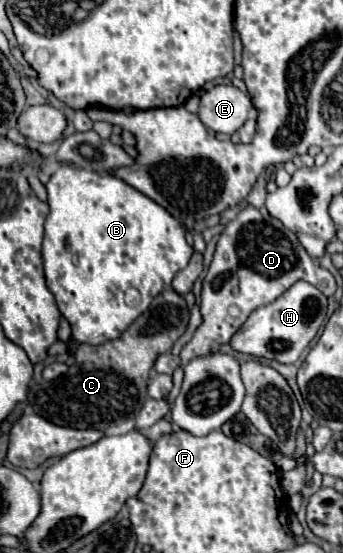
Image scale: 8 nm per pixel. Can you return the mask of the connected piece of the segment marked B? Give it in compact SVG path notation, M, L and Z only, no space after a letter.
M60 165L46 183L46 191L50 205L42 241L46 285L54 293L60 313L68 319L74 341L90 345L112 341L120 337L130 323L144 313L144 309L148 309L158 293L170 287L174 275L188 265L194 249L186 243L186 231L176 217L114 175Z

